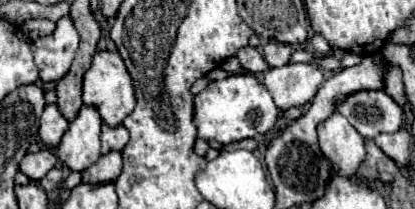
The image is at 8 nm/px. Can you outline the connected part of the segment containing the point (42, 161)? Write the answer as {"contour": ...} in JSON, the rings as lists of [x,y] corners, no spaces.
{"contour":[[[49,149],[39,151],[39,153],[27,153],[19,165],[19,169],[33,181],[39,181],[41,177],[45,177],[49,173],[49,169],[53,169],[57,163],[55,153],[51,153]]]}

